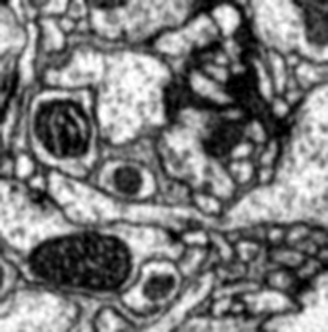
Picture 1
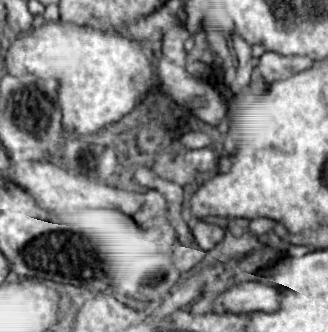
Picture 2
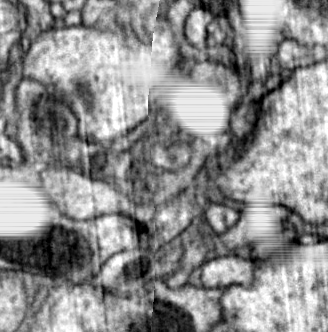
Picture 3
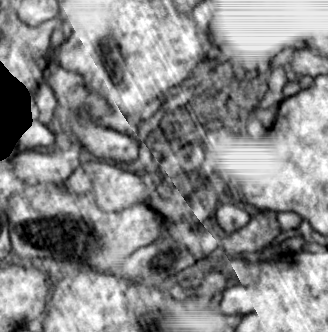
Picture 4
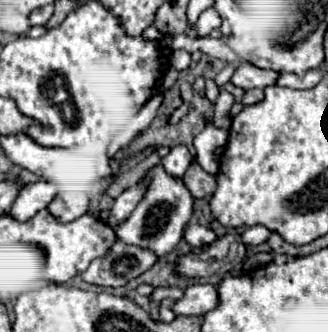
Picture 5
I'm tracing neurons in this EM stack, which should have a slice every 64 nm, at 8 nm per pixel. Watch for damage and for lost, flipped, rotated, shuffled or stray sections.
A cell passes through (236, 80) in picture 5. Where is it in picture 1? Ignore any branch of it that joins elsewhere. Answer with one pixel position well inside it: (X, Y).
(307, 73)

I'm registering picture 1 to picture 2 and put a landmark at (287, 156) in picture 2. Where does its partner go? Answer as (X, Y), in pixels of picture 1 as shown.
(323, 165)

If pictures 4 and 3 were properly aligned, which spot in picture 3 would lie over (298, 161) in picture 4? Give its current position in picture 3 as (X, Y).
(284, 155)

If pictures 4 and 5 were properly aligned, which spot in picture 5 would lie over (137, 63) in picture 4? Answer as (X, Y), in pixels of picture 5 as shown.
(84, 100)

